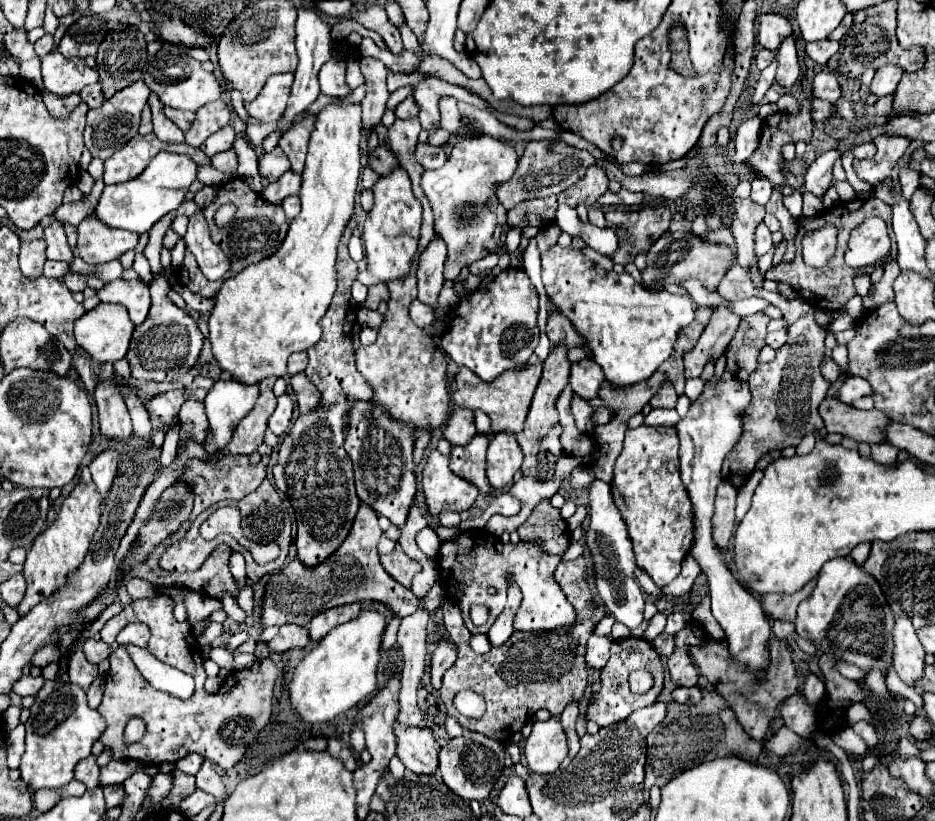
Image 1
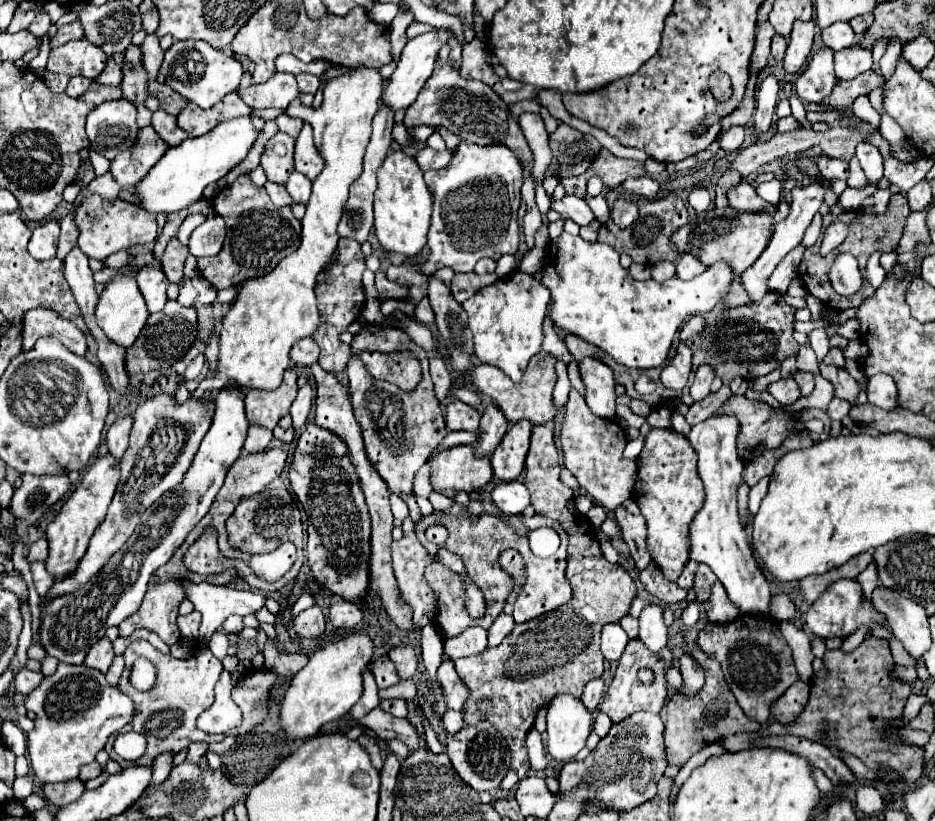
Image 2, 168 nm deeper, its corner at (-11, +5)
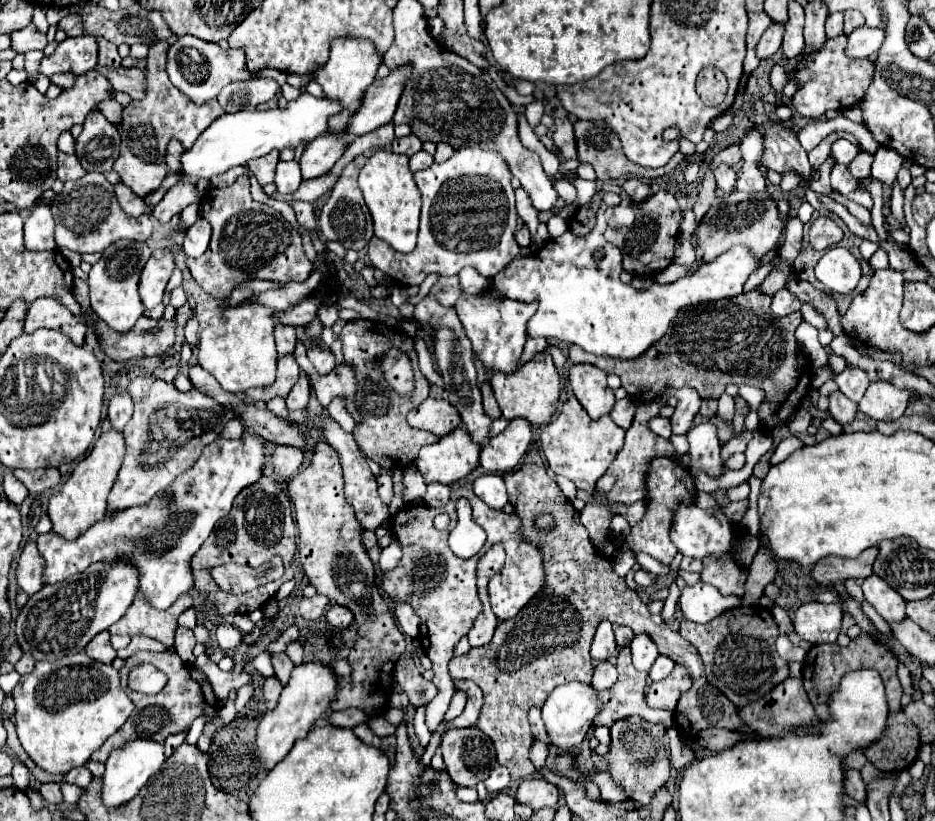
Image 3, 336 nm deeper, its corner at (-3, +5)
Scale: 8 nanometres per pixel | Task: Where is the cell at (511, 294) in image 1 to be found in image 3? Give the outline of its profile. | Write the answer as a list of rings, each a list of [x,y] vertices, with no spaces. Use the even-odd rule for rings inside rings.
[[[487,293],[461,295],[455,303],[455,311],[463,323],[465,335],[473,343],[475,355],[493,371],[513,373],[517,369],[523,345],[527,341],[527,321],[535,315],[535,303],[519,303],[513,299],[493,301]]]

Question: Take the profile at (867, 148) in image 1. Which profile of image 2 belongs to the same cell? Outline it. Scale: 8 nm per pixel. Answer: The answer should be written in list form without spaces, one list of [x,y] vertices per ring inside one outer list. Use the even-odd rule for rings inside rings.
[[[861,141],[857,145],[857,159],[861,161],[861,167],[863,167],[869,183],[879,183],[879,179],[883,177],[883,157],[881,157],[879,149],[871,143]]]

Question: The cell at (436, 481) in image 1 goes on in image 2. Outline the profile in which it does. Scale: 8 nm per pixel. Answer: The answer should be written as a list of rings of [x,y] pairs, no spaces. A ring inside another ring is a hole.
[[[471,445],[441,451],[431,463],[431,485],[437,493],[447,497],[455,497],[457,491],[479,491],[491,481],[491,477],[489,457],[475,459]]]

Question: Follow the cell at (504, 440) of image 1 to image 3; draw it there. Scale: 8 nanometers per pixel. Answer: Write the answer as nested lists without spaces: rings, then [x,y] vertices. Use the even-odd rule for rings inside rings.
[[[513,419],[503,433],[491,437],[481,451],[481,467],[489,473],[507,473],[519,465],[531,445],[531,423]]]

